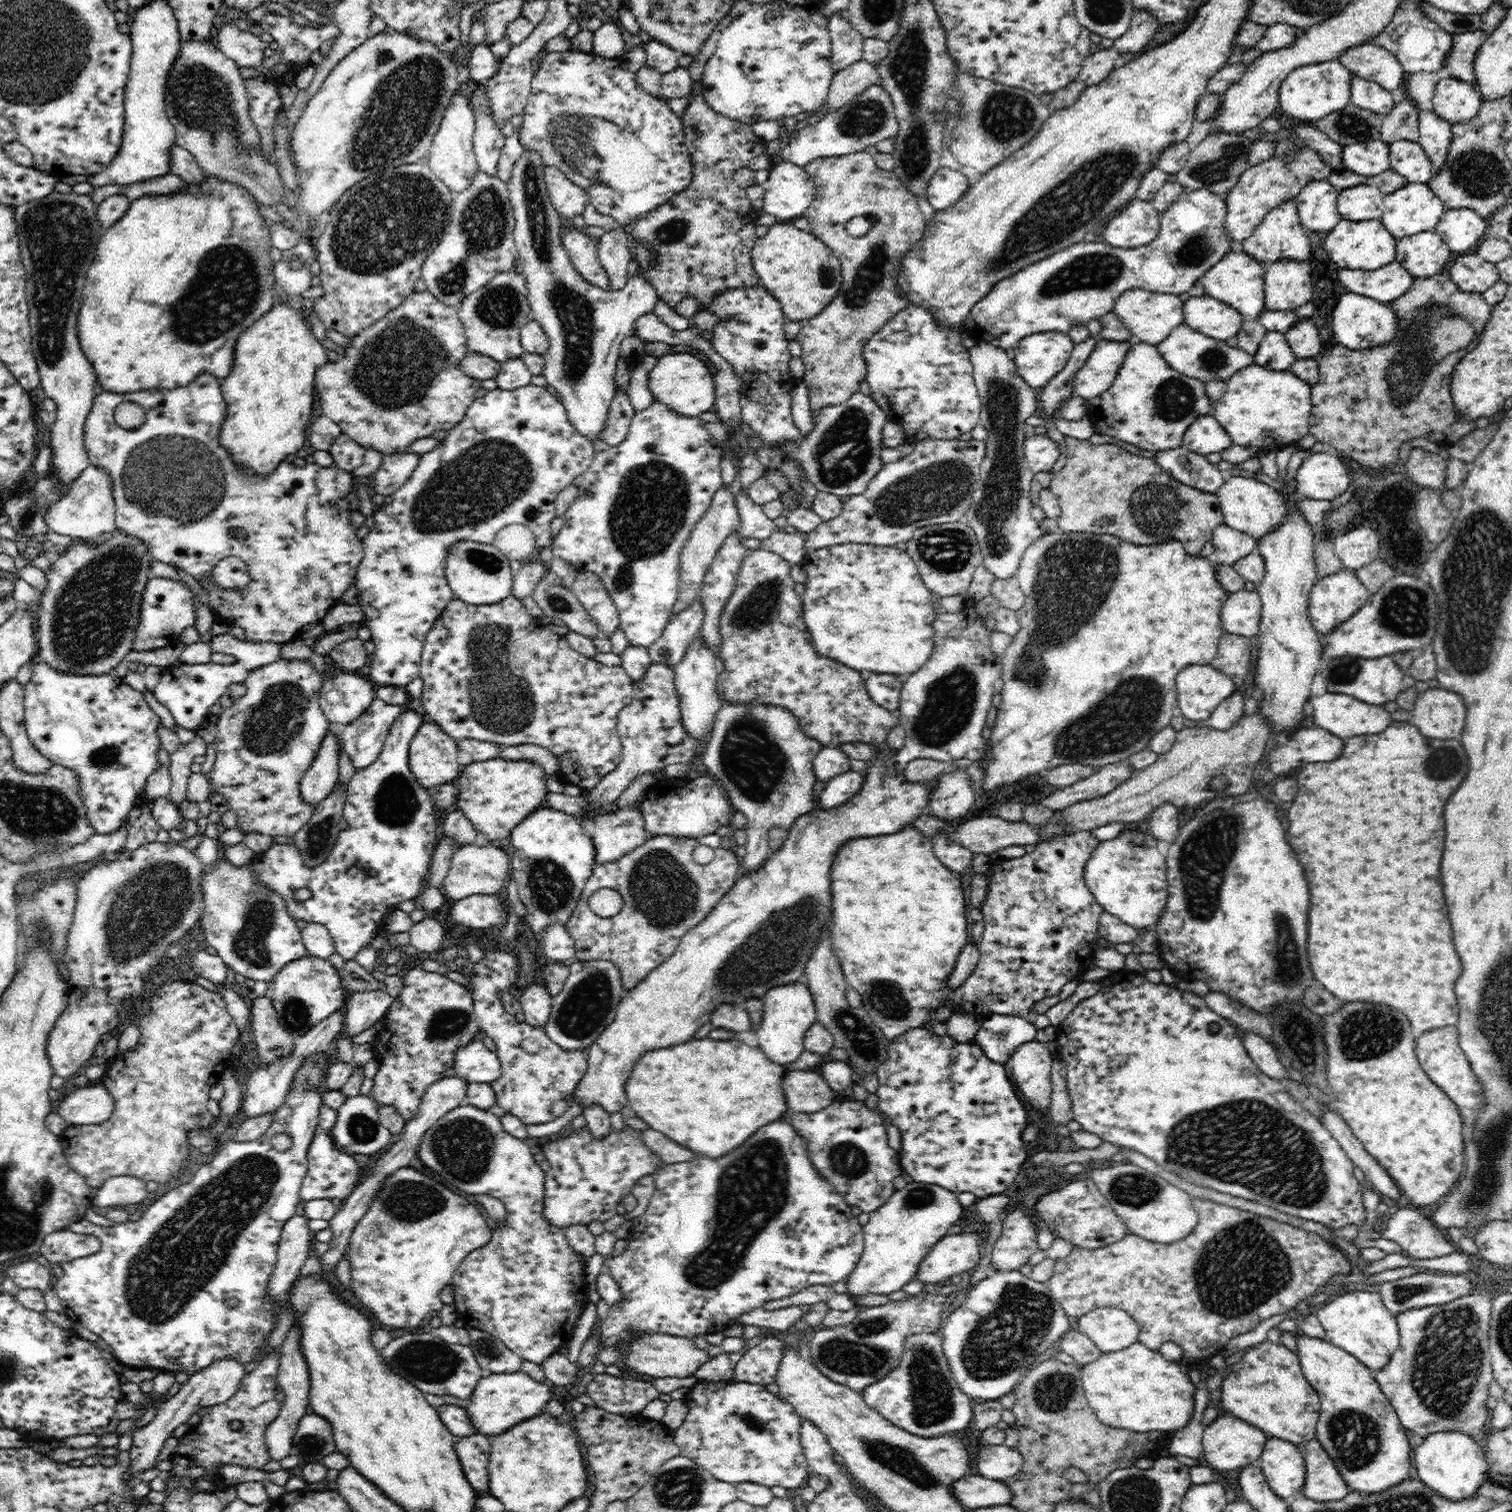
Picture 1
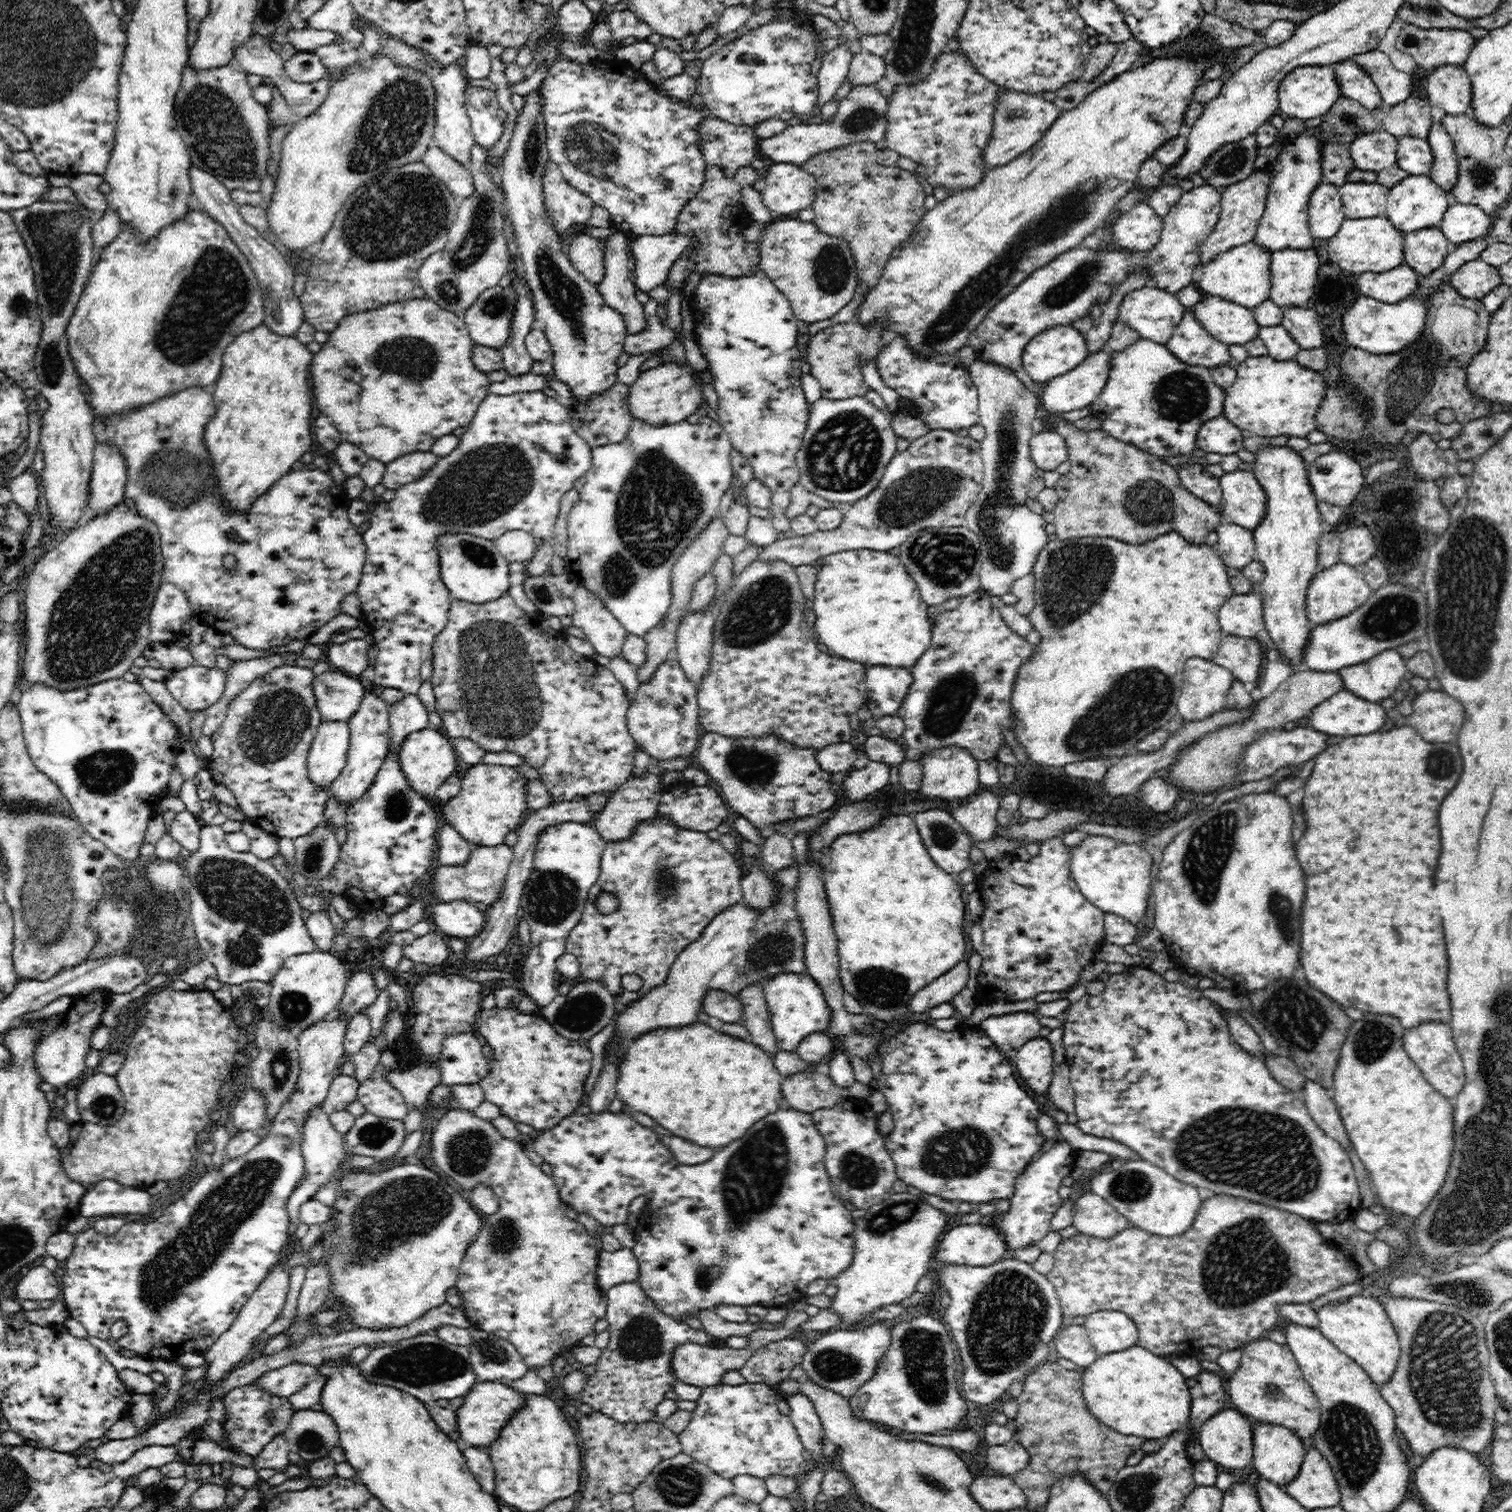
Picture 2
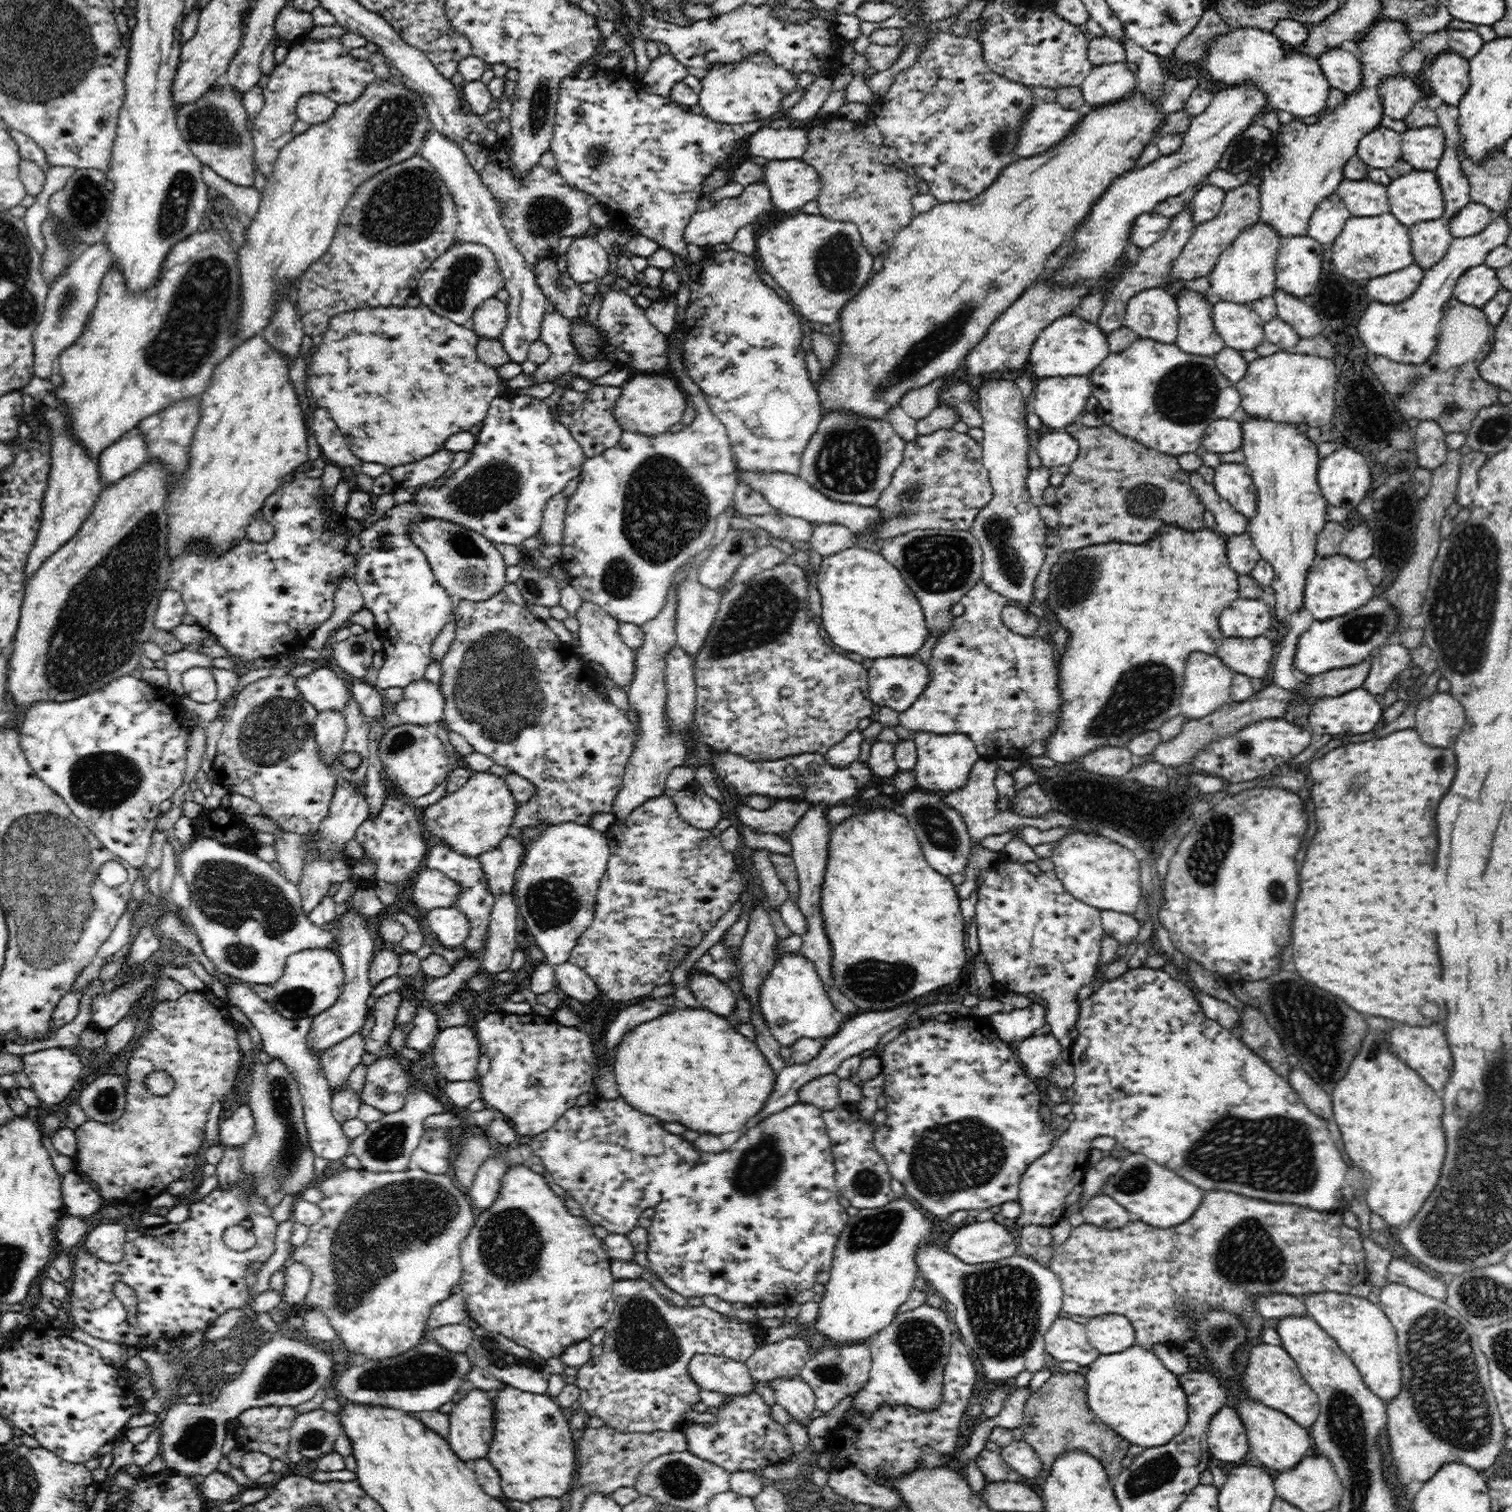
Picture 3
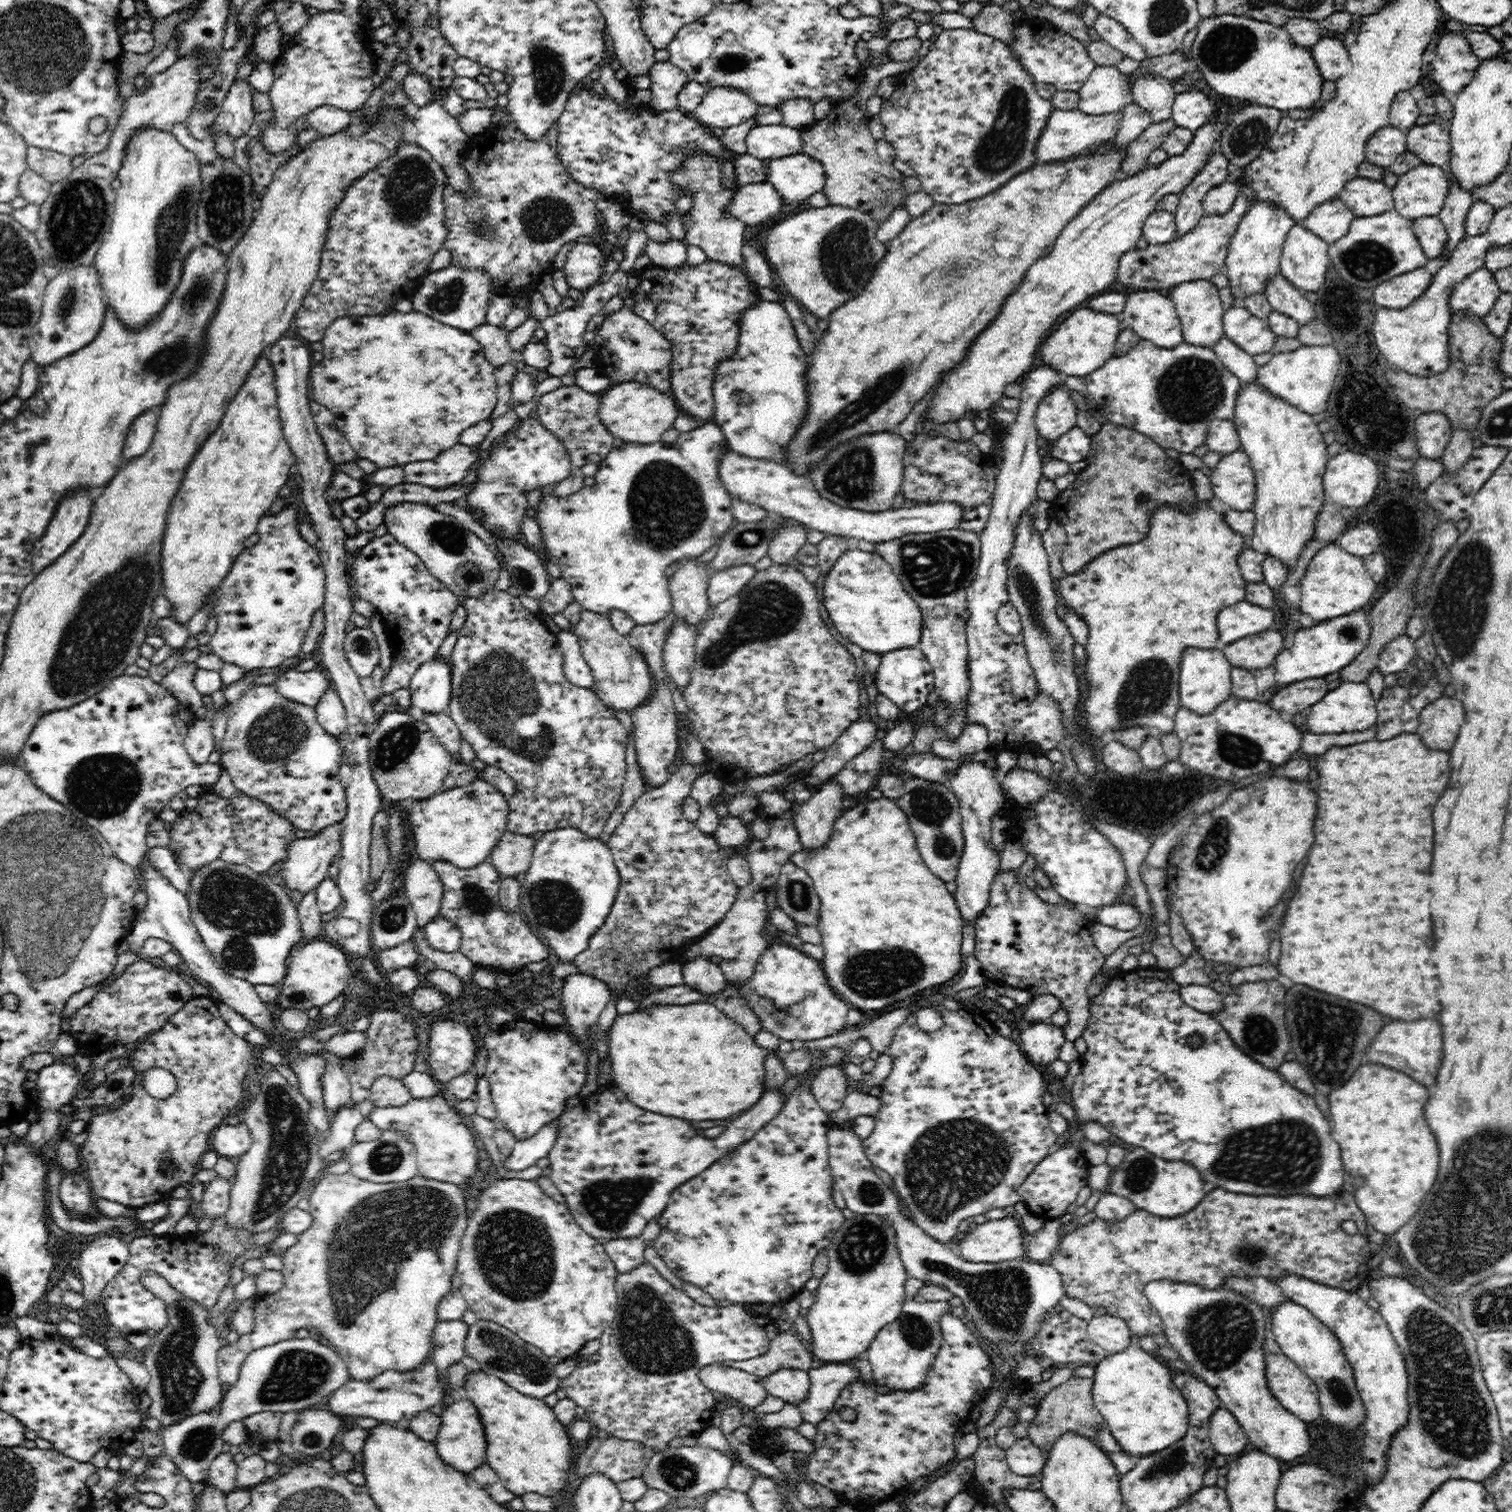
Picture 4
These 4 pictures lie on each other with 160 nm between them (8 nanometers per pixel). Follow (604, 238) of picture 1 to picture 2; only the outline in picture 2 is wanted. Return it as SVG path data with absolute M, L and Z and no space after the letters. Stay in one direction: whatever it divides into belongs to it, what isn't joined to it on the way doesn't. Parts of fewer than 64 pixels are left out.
M615 232L603 241L605 278L597 285L600 297L604 298L606 305L616 309L623 314L626 323L626 335L638 335L647 328L646 317L644 316L644 306L638 301L636 287L630 277L632 271L628 268L628 261L631 259L629 250L630 236L623 232Z

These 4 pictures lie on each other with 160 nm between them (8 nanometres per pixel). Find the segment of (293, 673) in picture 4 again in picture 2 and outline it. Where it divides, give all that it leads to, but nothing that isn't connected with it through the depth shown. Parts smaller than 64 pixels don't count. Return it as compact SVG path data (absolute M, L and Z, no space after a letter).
M332 668L312 679L315 701L322 721L347 721L360 706L366 688L360 677Z

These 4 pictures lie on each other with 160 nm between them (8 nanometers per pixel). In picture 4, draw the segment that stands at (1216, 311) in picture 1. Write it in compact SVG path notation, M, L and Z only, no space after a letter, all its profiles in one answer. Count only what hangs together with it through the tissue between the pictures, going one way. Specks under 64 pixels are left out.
M1241 306L1225 310L1222 320L1225 336L1247 353L1272 353L1277 337L1270 329L1267 319L1258 318Z

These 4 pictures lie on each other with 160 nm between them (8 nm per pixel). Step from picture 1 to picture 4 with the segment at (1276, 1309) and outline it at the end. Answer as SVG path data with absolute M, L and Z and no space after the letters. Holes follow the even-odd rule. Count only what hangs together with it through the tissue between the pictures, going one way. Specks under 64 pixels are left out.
M1216 1188L1216 1190L1212 1190L1210 1194L1207 1192L1206 1196L1196 1205L1196 1208L1193 1208L1190 1212L1185 1212L1183 1215L1168 1219L1152 1215L1142 1209L1136 1209L1131 1215L1124 1218L1124 1220L1120 1220L1120 1222L1115 1222L1114 1224L1110 1224L1096 1217L1096 1219L1092 1220L1089 1224L1077 1227L1074 1232L1066 1234L1066 1236L1060 1240L1057 1250L1053 1253L1048 1264L1054 1266L1060 1275L1062 1275L1066 1296L1085 1302L1085 1304L1092 1308L1093 1312L1098 1308L1106 1308L1108 1315L1124 1318L1129 1329L1136 1337L1141 1335L1155 1336L1160 1332L1164 1332L1162 1319L1158 1311L1150 1304L1150 1301L1148 1301L1148 1298L1144 1295L1143 1289L1146 1287L1146 1284L1156 1280L1172 1280L1173 1282L1184 1282L1185 1284L1192 1284L1193 1286L1200 1286L1201 1288L1216 1288L1216 1290L1220 1290L1220 1288L1226 1289L1226 1280L1228 1280L1228 1277L1266 1277L1268 1280L1274 1282L1274 1280L1280 1280L1279 1278L1284 1275L1294 1273L1294 1275L1308 1278L1308 1280L1314 1280L1314 1282L1318 1284L1324 1284L1331 1288L1339 1288L1346 1292L1356 1292L1368 1281L1368 1263L1374 1256L1368 1247L1369 1240L1367 1238L1366 1228L1366 1217L1361 1210L1358 1210L1358 1206L1356 1206L1356 1202L1354 1202L1354 1196L1348 1194L1348 1192L1340 1192L1340 1194L1334 1193L1333 1195L1320 1198L1318 1198L1318 1196L1306 1196L1306 1194L1300 1194L1300 1196L1240 1196L1240 1194L1228 1192L1228 1190L1224 1190L1224 1188ZM1347 1220L1354 1221L1358 1226L1358 1232L1353 1236L1346 1234L1342 1229L1342 1223Z

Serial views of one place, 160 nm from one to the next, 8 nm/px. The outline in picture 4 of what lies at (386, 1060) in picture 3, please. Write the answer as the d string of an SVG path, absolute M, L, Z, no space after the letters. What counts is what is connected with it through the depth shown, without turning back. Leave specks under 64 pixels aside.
M380 1076L374 1080L368 1098L374 1106L386 1108L406 1104L410 1102L412 1095L401 1080L391 1076Z

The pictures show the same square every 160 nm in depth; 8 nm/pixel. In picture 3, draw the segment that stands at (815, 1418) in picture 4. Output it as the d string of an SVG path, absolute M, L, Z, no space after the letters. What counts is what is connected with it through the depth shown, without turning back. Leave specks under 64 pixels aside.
M869 1341L825 1345L816 1351L811 1360L799 1374L808 1383L815 1394L815 1410L828 1412L832 1410L845 1396L862 1390L869 1378L871 1370Z

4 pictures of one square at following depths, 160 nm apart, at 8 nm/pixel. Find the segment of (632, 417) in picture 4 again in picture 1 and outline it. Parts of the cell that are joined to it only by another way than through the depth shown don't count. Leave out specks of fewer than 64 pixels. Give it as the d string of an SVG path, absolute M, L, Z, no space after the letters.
M690 352L668 353L658 358L657 364L649 372L648 388L654 400L666 405L670 411L698 417L716 402L715 382L710 372L710 365Z

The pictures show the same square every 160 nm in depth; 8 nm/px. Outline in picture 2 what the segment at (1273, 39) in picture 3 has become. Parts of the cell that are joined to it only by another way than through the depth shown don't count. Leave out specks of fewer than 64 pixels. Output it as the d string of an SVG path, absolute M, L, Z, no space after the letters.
M1308 65L1296 68L1280 81L1277 93L1279 113L1301 118L1310 124L1326 114L1335 105L1336 100L1341 97L1339 81L1336 78L1335 70L1330 65Z

